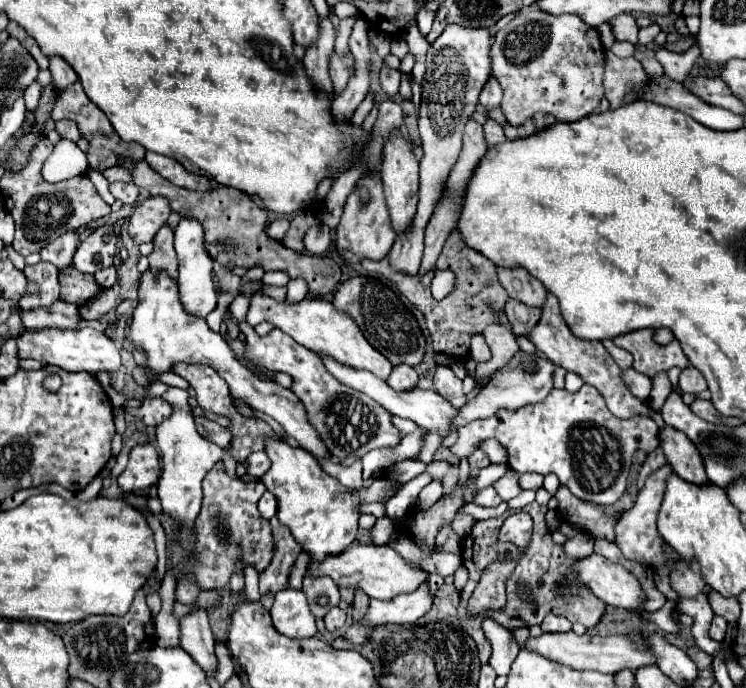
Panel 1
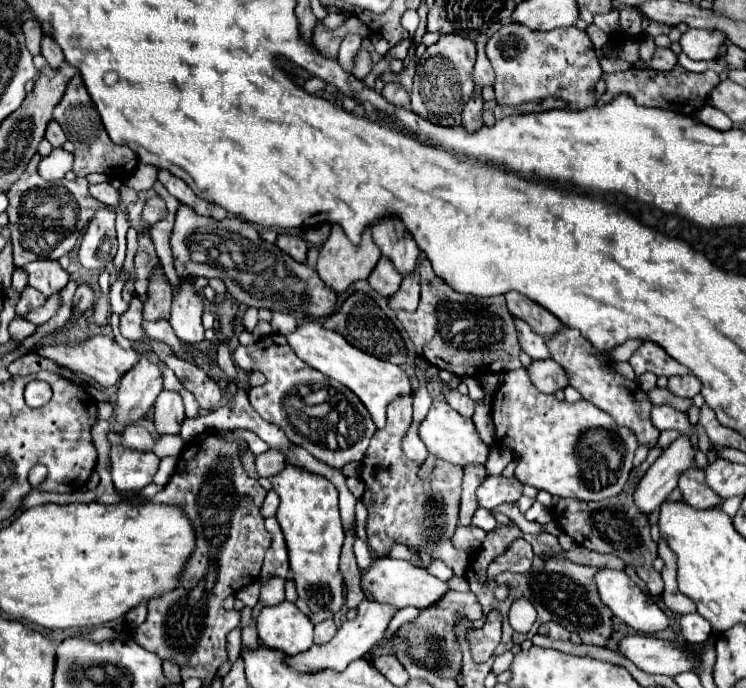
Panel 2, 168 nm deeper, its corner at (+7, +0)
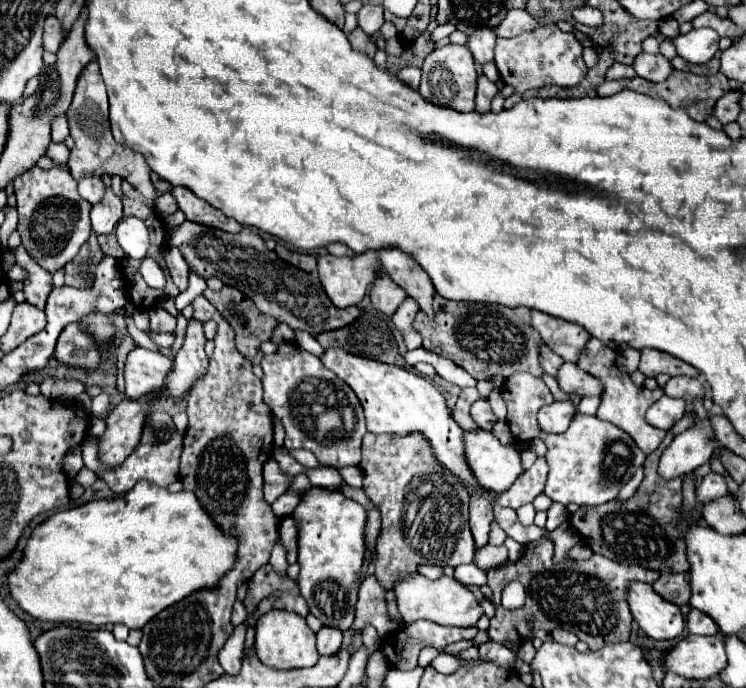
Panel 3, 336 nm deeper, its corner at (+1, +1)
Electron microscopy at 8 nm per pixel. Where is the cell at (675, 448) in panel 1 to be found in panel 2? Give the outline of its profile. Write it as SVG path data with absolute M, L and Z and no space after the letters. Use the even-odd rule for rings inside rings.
M695 465L681 473L679 477L679 489L683 499L693 505L695 509L707 509L721 503L721 497L717 497L705 483L703 469L697 469Z

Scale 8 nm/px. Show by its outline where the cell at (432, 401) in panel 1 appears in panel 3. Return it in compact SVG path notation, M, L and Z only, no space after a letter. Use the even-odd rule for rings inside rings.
M487 430L465 432L465 452L477 482L495 494L509 490L519 474L523 474L519 452L501 444Z

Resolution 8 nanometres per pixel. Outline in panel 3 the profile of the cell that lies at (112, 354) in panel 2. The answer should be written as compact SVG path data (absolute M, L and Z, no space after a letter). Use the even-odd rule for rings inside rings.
M135 348L125 362L127 398L139 400L143 396L167 396L167 374L173 370L173 360L161 352Z

